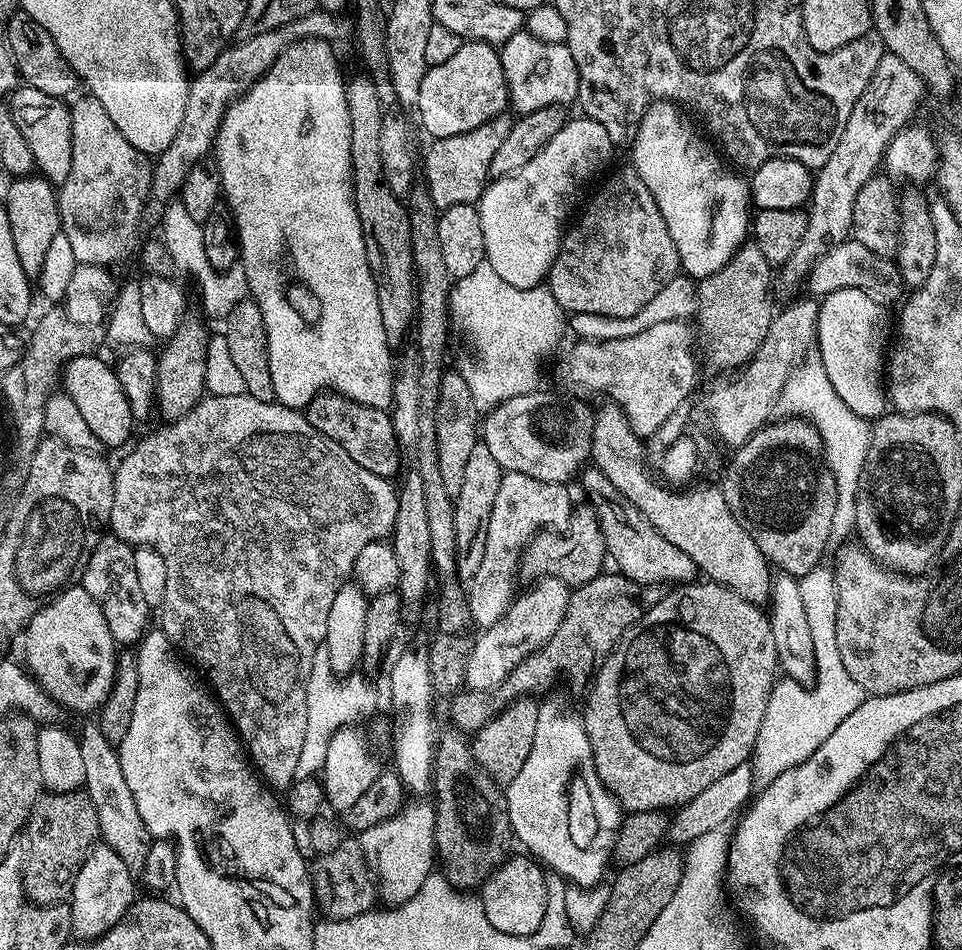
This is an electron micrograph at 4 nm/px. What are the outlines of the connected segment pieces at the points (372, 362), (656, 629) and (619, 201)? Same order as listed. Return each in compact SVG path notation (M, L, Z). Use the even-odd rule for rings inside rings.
M307 39L300 40L296 44L289 46L284 53L270 66L269 70L258 81L254 81L244 95L237 97L235 101L225 110L224 117L221 120L220 129L217 132L214 159L218 170L220 171L220 187L222 189L223 199L226 201L226 207L230 213L231 223L236 229L236 239L240 241L240 260L246 270L248 279L248 291L251 299L255 300L257 306L262 310L262 322L266 322L266 338L268 339L268 357L270 358L270 379L274 382L274 394L276 395L275 403L284 404L287 408L297 410L307 409L308 404L325 390L337 392L354 402L362 402L371 408L382 408L385 410L392 407L392 381L394 379L394 360L392 364L393 345L388 343L386 330L382 327L382 313L378 311L378 290L374 286L374 274L370 274L370 262L366 262L366 242L362 234L362 222L358 222L358 210L352 197L352 159L350 158L350 106L346 106L346 90L344 89L346 76L340 73L340 64L336 61L336 52L333 45L327 40Z
M711 582L681 584L669 592L672 592L669 596L668 593L661 595L659 602L650 611L645 612L637 624L624 631L623 638L616 643L616 649L606 657L603 666L596 671L586 692L588 705L585 706L584 712L582 708L584 729L588 735L598 778L625 813L675 810L681 804L698 798L698 794L702 794L706 786L718 782L722 774L730 774L734 766L745 763L753 755L758 730L762 730L762 718L766 714L766 702L772 693L772 685L778 679L772 621L769 613L761 605L746 602L746 598L734 594L729 588Z
M635 170L616 172L596 192L596 197L584 208L584 213L565 231L560 241L560 253L548 271L546 286L554 294L554 302L564 309L565 313L581 312L582 314L610 314L610 318L627 318L639 308L646 306L670 278L680 271L678 250L670 230L666 230L666 218L654 202L654 194L646 190L646 182Z

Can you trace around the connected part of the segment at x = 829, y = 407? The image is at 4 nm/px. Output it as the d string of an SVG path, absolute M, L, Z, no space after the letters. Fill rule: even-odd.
M816 354L805 356L802 366L792 369L776 400L775 411L784 418L807 420L818 430L824 443L824 460L834 474L836 483L834 532L837 537L851 533L856 526L856 487L862 474L862 466L866 462L866 450L870 446L872 430L869 421L854 414L854 410L845 408L843 402L836 399L834 386L830 386L830 378L826 378L826 370Z

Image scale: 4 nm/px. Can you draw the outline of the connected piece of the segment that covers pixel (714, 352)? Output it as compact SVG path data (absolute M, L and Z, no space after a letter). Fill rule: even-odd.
M745 242L724 266L714 274L702 278L696 284L696 315L695 327L708 336L708 360L720 370L739 370L751 360L752 355L762 346L766 338L766 330L770 330L770 322L774 315L772 300L768 297L768 287L774 284L773 265L766 262L762 250L758 250L755 242Z

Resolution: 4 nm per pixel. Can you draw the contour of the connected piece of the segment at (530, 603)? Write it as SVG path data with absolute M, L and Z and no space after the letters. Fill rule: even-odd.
M553 576L539 577L538 583L529 592L521 591L506 610L506 614L494 626L483 629L472 641L470 662L466 662L465 685L474 692L491 692L522 663L527 656L534 654L558 630L566 614L569 585Z

